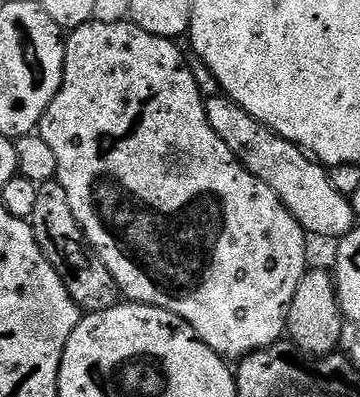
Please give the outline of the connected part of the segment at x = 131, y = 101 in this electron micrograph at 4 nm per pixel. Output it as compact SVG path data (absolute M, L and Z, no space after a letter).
M90 20L71 30L64 42L64 74L60 90L45 111L38 132L42 139L46 139L46 143L50 143L50 148L58 158L56 180L62 187L66 187L74 219L78 219L88 244L96 250L102 263L106 263L110 275L114 275L121 294L129 302L153 305L178 315L196 329L199 337L219 357L243 359L253 353L271 349L285 336L288 305L294 299L294 291L298 291L298 283L310 265L309 238L294 215L290 215L288 208L278 199L278 195L274 195L274 191L270 191L270 187L266 187L262 179L255 177L234 155L234 151L230 151L230 147L222 143L222 139L218 139L214 127L210 127L210 119L206 119L206 98L198 91L198 83L188 66L185 50L180 50L176 45L179 44L175 40L142 31L142 27L133 25L131 20L118 23Z

